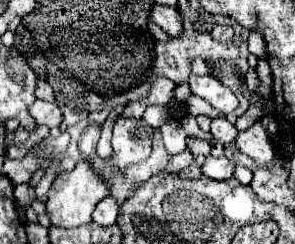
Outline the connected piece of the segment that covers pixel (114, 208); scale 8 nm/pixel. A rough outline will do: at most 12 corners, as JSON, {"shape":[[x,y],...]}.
{"shape":[[105,197],[93,211],[97,225],[113,225],[119,205],[113,197]]}

